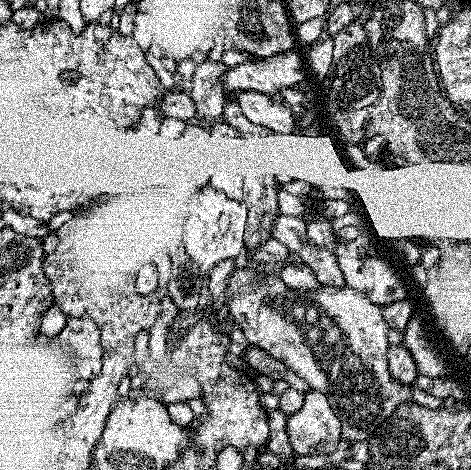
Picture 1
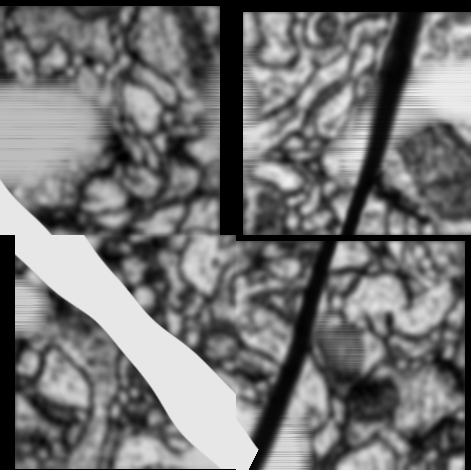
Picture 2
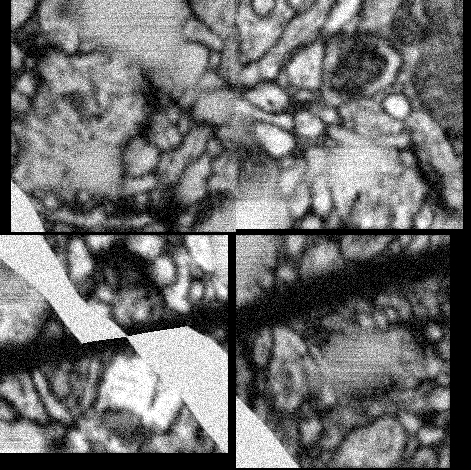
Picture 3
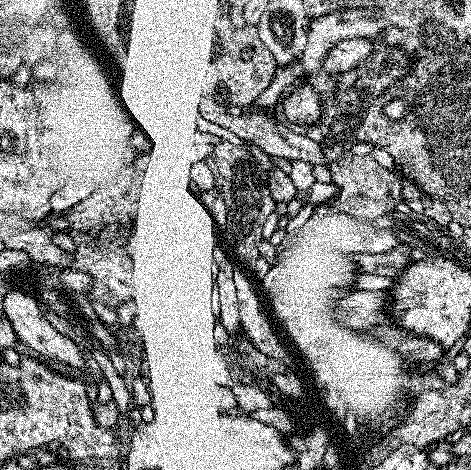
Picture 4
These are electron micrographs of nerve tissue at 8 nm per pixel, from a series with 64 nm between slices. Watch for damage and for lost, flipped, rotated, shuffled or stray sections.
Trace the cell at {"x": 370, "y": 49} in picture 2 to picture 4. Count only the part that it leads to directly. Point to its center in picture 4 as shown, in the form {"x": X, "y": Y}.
{"x": 349, "y": 53}

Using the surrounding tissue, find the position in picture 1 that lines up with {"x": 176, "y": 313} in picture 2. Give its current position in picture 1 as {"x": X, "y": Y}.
{"x": 169, "y": 306}

